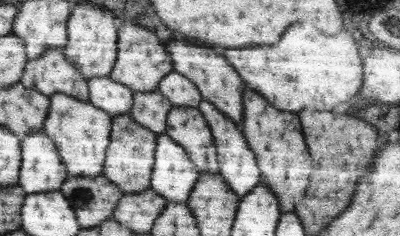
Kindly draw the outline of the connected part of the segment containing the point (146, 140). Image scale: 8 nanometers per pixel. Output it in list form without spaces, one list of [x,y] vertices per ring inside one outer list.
[[[130,113],[112,117],[112,141],[105,158],[104,175],[110,183],[117,184],[124,195],[140,193],[152,186],[153,167],[156,165],[157,136],[138,124]]]

